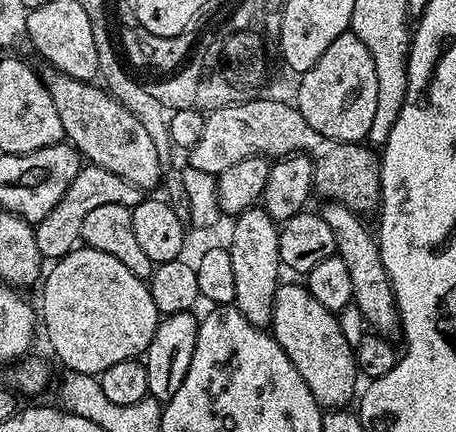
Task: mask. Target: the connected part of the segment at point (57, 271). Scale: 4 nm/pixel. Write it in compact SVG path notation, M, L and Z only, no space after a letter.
M87 246L73 248L49 268L52 269L49 272L47 269L42 280L44 289L40 292L38 312L42 317L42 332L48 335L53 354L65 364L63 367L67 371L99 377L100 373L110 370L110 366L118 362L143 357L162 319L145 281L130 274L130 270L126 270L118 258Z

